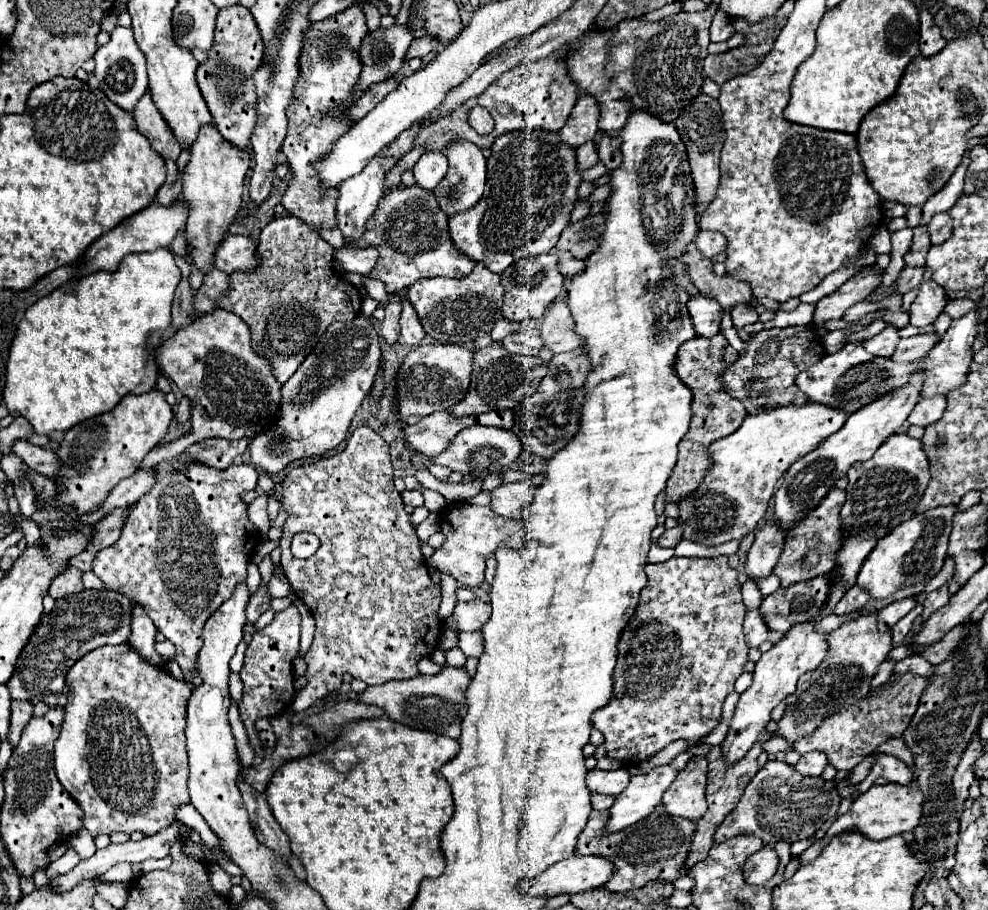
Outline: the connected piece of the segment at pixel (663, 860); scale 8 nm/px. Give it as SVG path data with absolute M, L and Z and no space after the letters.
M593 811L575 847L575 855L599 855L613 863L615 867L613 875L603 885L603 889L623 893L623 891L639 889L649 881L675 881L685 875L683 863L687 859L687 851L691 845L691 835L695 827L693 821L653 811L647 819L641 819L641 823L635 823L635 827L607 833L605 827L607 827L609 815L611 815L609 811Z

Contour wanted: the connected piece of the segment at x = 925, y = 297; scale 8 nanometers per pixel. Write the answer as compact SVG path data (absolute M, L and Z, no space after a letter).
M923 281L919 287L919 295L911 305L911 325L915 327L925 327L931 325L943 311L945 305L949 303L947 293L943 287L939 287L935 281Z

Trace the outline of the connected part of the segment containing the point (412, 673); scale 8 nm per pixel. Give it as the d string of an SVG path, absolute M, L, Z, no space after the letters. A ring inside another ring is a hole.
M357 427L341 453L295 467L287 473L283 481L283 509L289 511L289 517L283 525L281 565L295 595L311 609L317 621L313 645L303 657L307 663L307 687L295 695L293 711L305 711L315 701L339 689L343 673L351 673L367 685L417 677L419 659L433 653L443 629L437 617L441 589L429 577L419 549L419 537L409 523L401 495L393 487L387 443L373 429ZM301 531L315 533L321 539L321 547L309 559L295 559L289 549L293 535Z

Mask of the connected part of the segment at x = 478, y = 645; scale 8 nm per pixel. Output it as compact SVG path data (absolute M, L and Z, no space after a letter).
M481 631L459 633L459 649L467 657L479 657L483 653L483 635L481 635Z

